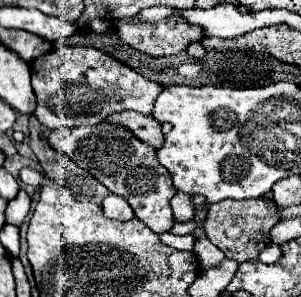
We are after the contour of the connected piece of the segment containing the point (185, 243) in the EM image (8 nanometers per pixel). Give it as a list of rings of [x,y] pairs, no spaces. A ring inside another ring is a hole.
[[[167,232],[160,236],[160,240],[162,240],[164,244],[168,244],[168,246],[176,248],[176,250],[192,250],[192,246],[194,246],[196,238],[193,234],[188,234],[187,236],[179,236]]]

